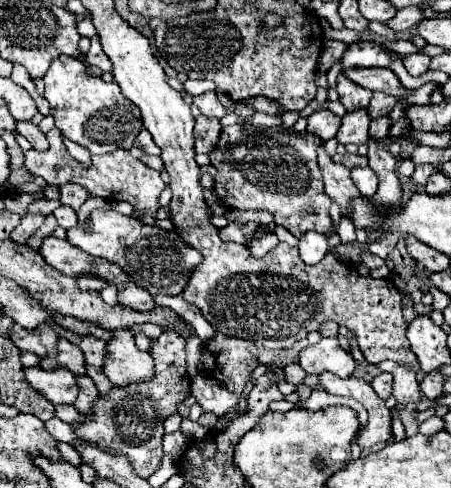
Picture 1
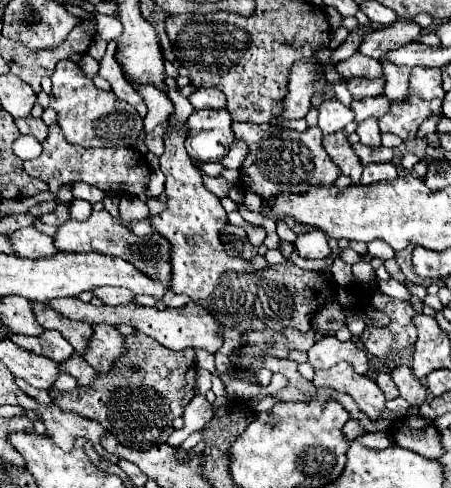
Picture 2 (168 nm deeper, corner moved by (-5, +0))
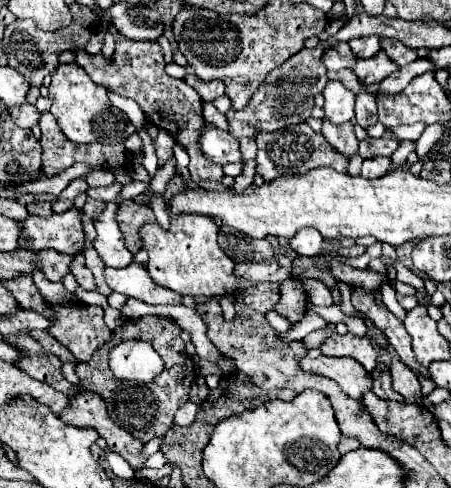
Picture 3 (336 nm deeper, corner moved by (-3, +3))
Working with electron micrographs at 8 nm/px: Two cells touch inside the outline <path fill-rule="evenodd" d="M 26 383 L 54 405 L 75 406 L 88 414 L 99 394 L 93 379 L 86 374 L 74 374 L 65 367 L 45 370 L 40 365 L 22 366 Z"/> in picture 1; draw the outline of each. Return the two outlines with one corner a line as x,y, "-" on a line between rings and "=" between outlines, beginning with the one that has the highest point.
40,365
22,366
26,383
54,405
72,405
79,392
74,373
65,367
45,370
=
74,374
77,382
79,392
76,397
76,402
72,405
75,406
80,413
88,414
92,404
95,402
99,394
97,386
93,379
89,378
86,374

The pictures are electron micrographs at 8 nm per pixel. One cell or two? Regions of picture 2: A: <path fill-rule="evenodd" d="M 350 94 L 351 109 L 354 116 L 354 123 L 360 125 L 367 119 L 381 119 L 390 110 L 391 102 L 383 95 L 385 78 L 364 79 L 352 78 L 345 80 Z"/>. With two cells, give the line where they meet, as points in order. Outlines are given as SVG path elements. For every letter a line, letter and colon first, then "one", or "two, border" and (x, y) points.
A: two, border (382, 95), (378, 94), (359, 100), (352, 99)

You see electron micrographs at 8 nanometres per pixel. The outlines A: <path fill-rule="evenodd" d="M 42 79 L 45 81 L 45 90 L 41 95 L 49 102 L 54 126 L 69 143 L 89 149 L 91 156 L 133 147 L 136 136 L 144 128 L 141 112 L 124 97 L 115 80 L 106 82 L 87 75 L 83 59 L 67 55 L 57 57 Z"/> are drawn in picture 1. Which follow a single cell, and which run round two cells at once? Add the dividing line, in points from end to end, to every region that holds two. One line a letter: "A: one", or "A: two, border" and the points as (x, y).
A: one

